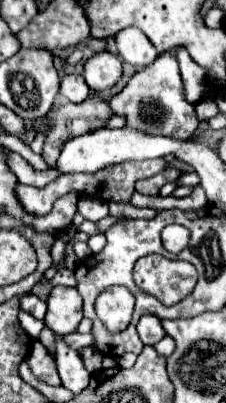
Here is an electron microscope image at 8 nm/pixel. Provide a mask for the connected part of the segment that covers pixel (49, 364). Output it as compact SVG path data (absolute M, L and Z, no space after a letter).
M38 340L32 342L32 348L30 348L30 354L28 354L26 362L28 362L32 374L38 380L42 380L50 386L60 386L60 376L58 376L58 370L56 370L56 362Z

